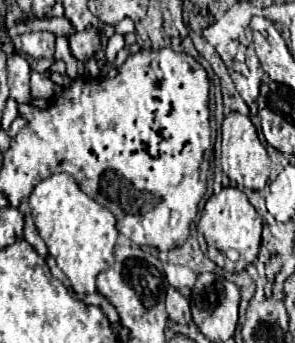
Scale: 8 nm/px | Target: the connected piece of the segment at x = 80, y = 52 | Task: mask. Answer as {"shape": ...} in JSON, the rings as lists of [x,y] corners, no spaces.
{"shape":[[[90,26],[90,28],[86,28],[82,32],[74,32],[70,36],[70,50],[82,62],[86,62],[92,54],[96,54],[98,48],[100,48],[98,26]]]}

